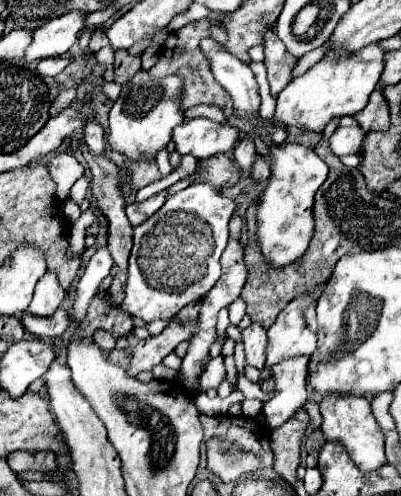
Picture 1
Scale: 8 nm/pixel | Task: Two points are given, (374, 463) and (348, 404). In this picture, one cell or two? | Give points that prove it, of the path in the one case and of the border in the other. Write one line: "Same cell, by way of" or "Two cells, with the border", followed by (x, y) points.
Same cell, by way of (346, 433)

